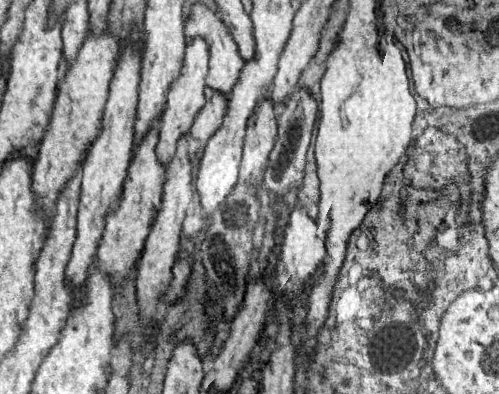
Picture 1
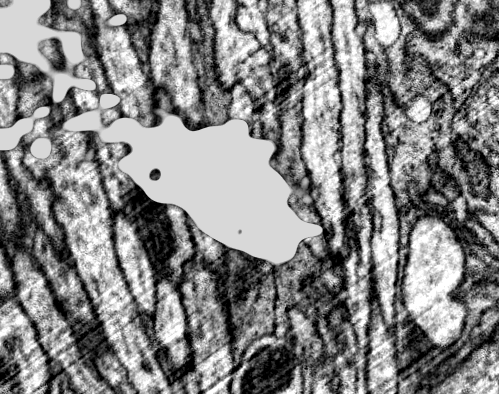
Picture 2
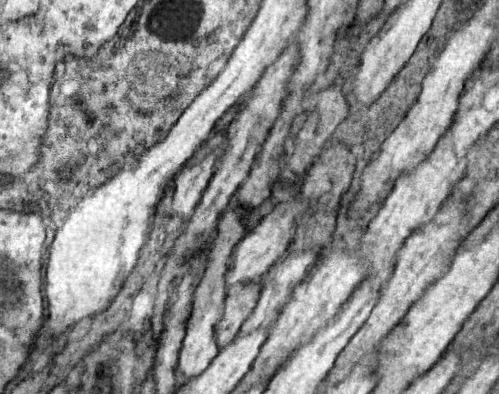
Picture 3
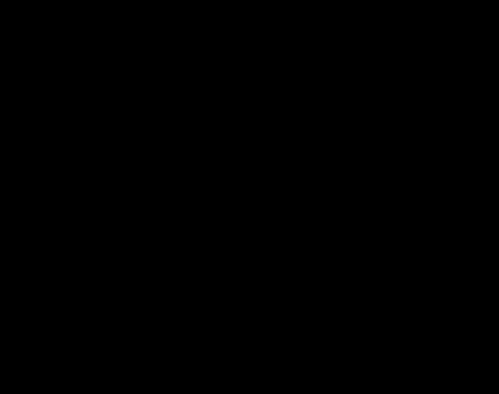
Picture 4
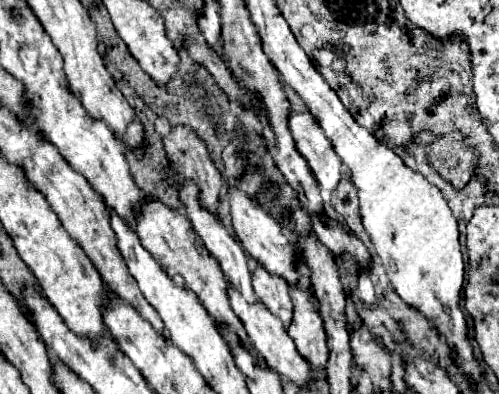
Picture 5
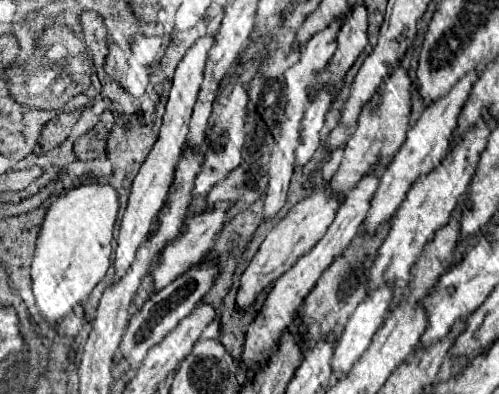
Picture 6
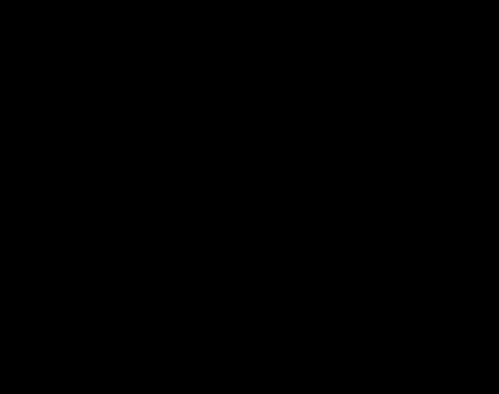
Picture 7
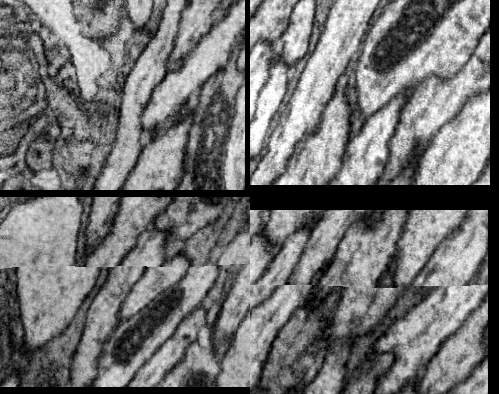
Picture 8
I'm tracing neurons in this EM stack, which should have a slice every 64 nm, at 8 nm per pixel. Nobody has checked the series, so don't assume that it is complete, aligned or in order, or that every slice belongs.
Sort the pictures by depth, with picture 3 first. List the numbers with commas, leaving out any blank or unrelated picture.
3, 5, 1, 8, 6, 2

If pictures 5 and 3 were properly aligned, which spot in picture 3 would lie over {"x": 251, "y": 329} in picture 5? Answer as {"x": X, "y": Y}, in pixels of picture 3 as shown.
{"x": 253, "y": 352}

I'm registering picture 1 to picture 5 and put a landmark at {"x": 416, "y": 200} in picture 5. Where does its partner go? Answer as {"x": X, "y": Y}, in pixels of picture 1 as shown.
{"x": 383, "y": 140}

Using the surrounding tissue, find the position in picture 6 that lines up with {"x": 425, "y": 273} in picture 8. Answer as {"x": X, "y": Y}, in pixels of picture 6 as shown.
{"x": 478, "y": 247}

